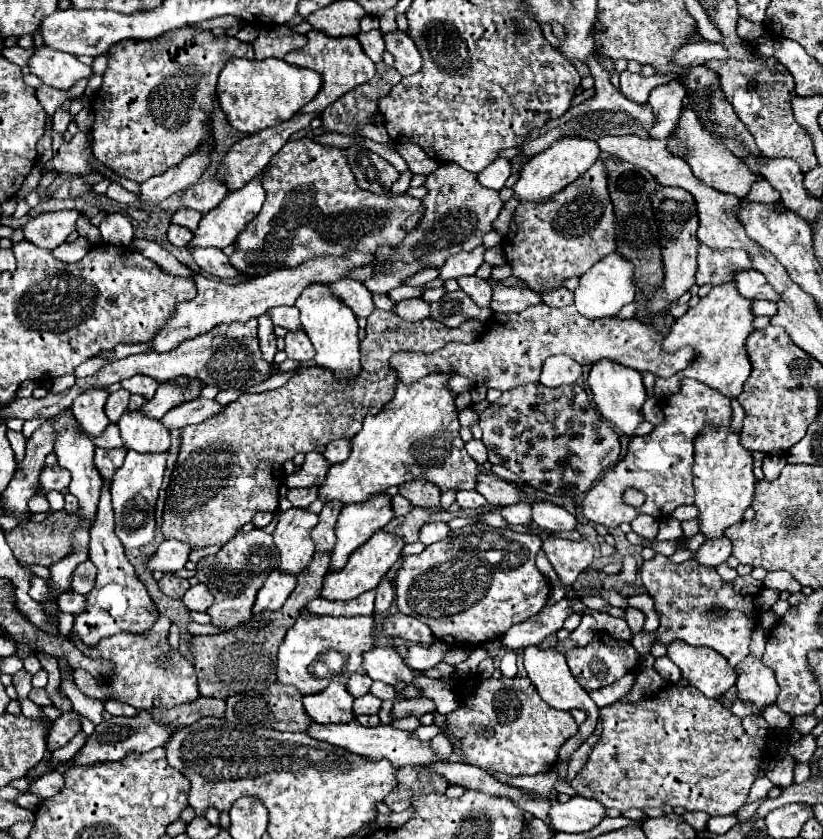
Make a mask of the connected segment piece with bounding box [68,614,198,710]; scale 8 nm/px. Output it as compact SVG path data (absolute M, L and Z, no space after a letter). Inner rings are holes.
M158 614L156 624L142 634L130 634L122 632L116 636L110 636L106 640L100 640L98 646L86 648L78 636L74 636L74 630L70 632L72 644L88 658L110 662L110 674L106 676L104 684L110 688L110 698L120 700L124 704L130 704L138 710L160 706L160 708L174 708L184 702L192 702L198 698L198 684L194 676L192 662L182 656L178 648L172 648L168 642L168 630L172 622L164 614Z

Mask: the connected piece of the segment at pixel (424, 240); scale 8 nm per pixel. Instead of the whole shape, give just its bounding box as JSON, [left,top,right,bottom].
[364,164,502,294]

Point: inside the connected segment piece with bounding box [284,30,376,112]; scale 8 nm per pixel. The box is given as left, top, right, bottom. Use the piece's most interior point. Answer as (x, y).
(343, 65)

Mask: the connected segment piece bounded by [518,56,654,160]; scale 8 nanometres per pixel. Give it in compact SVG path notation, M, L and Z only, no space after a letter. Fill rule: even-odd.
M592 56L586 60L586 64L590 66L590 72L594 76L594 96L590 96L588 100L584 100L582 104L570 106L560 118L554 118L550 122L546 122L542 128L532 128L528 132L528 136L524 138L524 142L518 146L518 156L530 160L532 156L544 152L546 148L550 148L550 144L556 144L558 138L562 136L582 136L588 140L598 140L602 136L628 136L628 134L638 134L642 138L648 138L648 130L654 122L652 116L652 108L650 104L636 104L632 100L628 100L626 96L622 96L620 88L616 88L610 82L608 72L598 64L598 58Z

